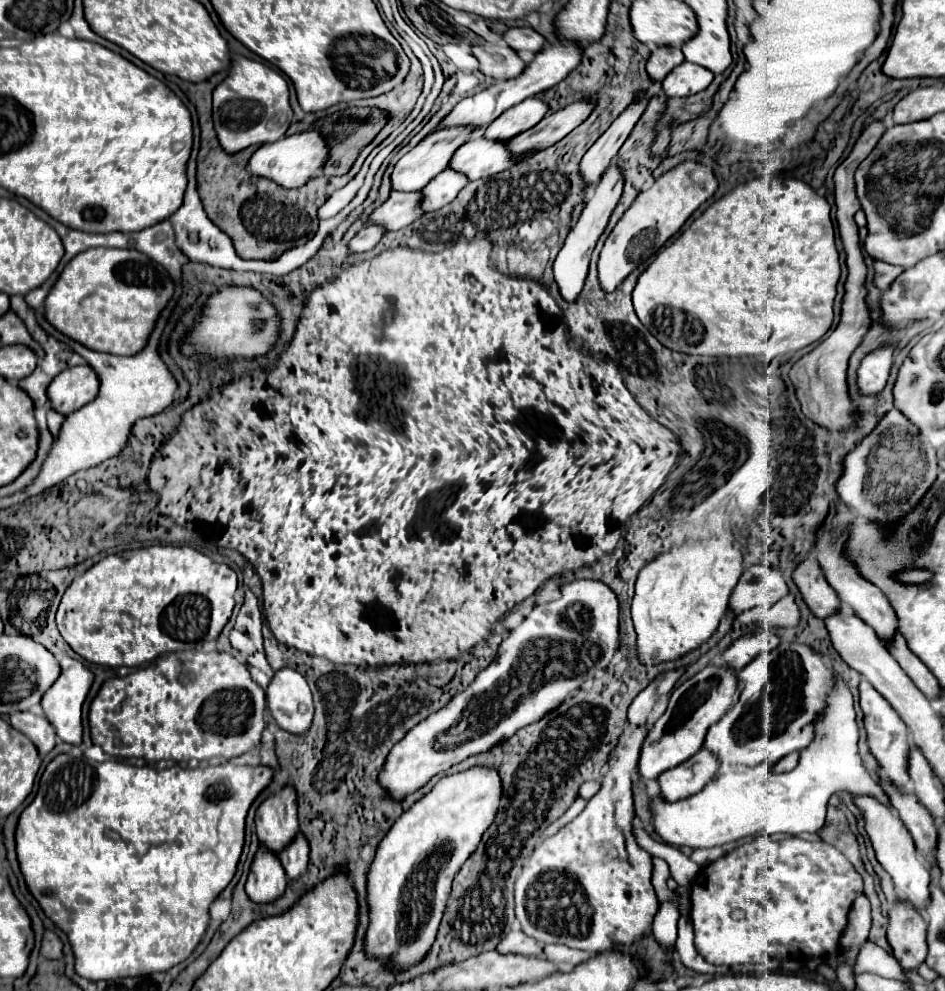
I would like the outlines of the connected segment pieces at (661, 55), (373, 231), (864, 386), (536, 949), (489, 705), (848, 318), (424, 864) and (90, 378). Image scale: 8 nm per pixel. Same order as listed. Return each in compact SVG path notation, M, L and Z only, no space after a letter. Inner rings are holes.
M657 47L647 61L647 73L653 81L663 81L663 77L683 61L685 57L679 47Z
M369 225L369 227L363 227L349 243L351 251L371 251L383 237L385 237L385 229L381 225Z
M881 345L877 349L873 349L869 355L865 355L865 359L861 361L859 367L859 389L863 393L877 393L885 387L891 365L893 365L893 353L895 347L893 345Z
M511 931L497 947L499 953L519 953L519 955L535 955L543 957L543 945L531 937L527 937L523 931Z
M571 581L563 585L563 595L551 603L537 605L529 617L509 631L507 639L499 645L497 659L483 669L473 685L469 685L463 693L453 697L439 713L421 721L389 751L385 767L379 775L379 785L391 795L395 801L403 801L407 795L421 789L433 775L447 771L451 765L487 751L495 747L499 741L511 737L523 725L539 721L551 709L557 709L565 697L579 689L587 677L591 679L599 669L605 669L611 663L615 649L619 647L619 599L617 595L601 581Z
M873 121L869 127L865 127L861 137L857 139L853 151L849 153L849 157L835 171L837 225L839 225L839 235L841 235L845 253L847 253L847 267L849 267L849 275L847 275L847 281L845 281L845 297L843 297L841 321L833 329L831 335L827 335L813 351L809 351L797 363L793 363L793 367L789 371L789 379L791 379L793 387L795 387L795 393L797 393L797 399L801 403L801 411L805 413L805 417L811 419L813 423L817 423L819 427L823 427L827 431L837 431L837 433L851 431L861 421L861 411L855 407L855 403L851 401L851 395L849 395L847 367L849 367L851 353L859 347L859 343L863 341L863 337L867 335L867 331L871 329L871 323L873 323L871 321L871 309L867 305L867 287L865 287L867 265L863 261L859 235L857 235L857 225L853 221L853 215L861 209L861 203L859 203L857 193L855 193L853 173L859 167L859 163L873 151L873 147L881 139L885 127L887 125L883 121ZM839 403L845 403L845 405L839 405Z
M469 767L457 775L445 775L441 781L419 799L399 821L389 829L377 847L375 859L367 873L367 907L369 927L365 933L365 955L369 959L385 961L383 967L391 973L403 973L427 957L435 943L441 915L451 893L451 883L463 863L479 847L483 833L493 825L503 799L503 781L491 767Z
M77 365L59 373L49 389L47 397L51 407L63 415L69 415L89 401L95 399L99 393L99 377L91 365Z

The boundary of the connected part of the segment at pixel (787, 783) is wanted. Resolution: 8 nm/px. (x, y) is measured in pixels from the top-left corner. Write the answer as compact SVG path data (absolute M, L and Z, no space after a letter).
M835 673L833 687L825 699L825 709L815 725L815 737L811 745L801 751L799 763L793 771L775 773L771 767L765 767L765 763L757 767L723 767L697 795L675 803L653 799L651 811L655 831L665 843L689 845L693 849L717 847L757 833L817 833L825 823L827 801L839 789L863 793L889 807L889 795L883 785L873 781L863 767L857 739L859 731L855 723L853 697L847 683Z

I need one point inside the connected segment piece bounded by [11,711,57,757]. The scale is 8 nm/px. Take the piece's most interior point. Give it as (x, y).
(36, 727)

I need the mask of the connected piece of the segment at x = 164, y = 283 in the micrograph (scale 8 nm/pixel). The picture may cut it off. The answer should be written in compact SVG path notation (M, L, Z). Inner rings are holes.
M97 247L79 253L65 265L63 273L47 295L45 315L53 327L57 327L67 337L87 345L89 349L99 349L101 353L111 355L137 355L147 347L149 335L153 333L161 311L173 299L173 293L175 283L165 271L165 267L149 259L145 253L139 253L137 249Z

